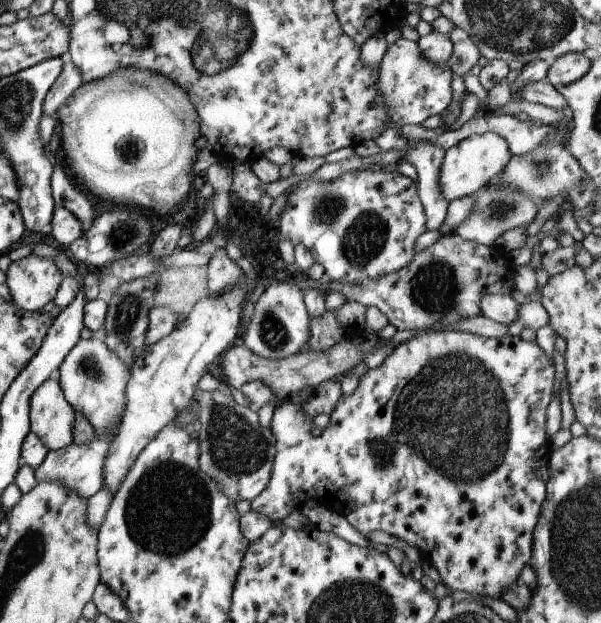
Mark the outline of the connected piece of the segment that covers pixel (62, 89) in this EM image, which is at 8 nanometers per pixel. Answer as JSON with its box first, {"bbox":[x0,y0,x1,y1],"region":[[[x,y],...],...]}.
{"bbox":[42,61,82,116],"region":[[[71,61],[63,63],[60,74],[56,76],[54,82],[48,88],[46,96],[42,102],[42,115],[55,116],[56,110],[58,110],[60,104],[80,86],[82,80],[80,80],[80,72],[74,68],[74,64]]]}

